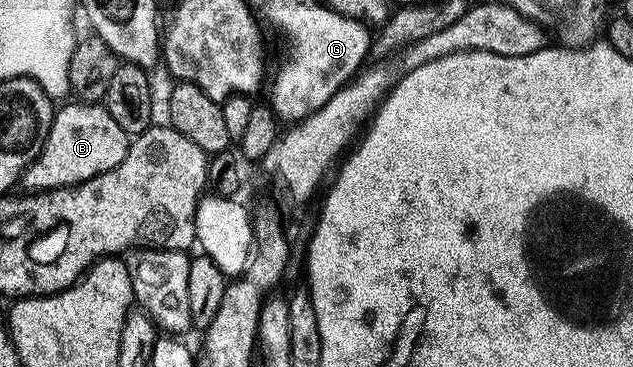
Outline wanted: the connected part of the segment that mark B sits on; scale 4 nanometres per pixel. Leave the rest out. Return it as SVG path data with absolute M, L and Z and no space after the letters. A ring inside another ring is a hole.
M98 104L98 106L61 105L56 111L56 119L48 137L48 143L44 145L44 151L40 153L40 159L23 176L22 186L25 186L23 189L28 192L47 192L66 190L70 186L81 186L83 182L89 182L118 168L118 164L122 164L122 160L126 160L129 145L130 137L114 120L104 104Z

